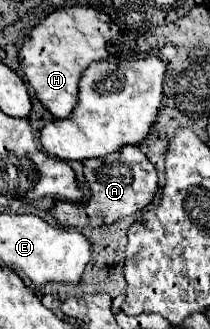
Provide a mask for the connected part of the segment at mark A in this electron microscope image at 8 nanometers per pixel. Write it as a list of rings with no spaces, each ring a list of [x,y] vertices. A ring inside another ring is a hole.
[[[124,145],[124,149],[112,153],[112,157],[100,157],[92,161],[82,161],[84,177],[90,189],[88,201],[56,201],[52,207],[52,215],[62,227],[100,227],[114,223],[126,215],[142,211],[158,189],[158,175],[154,165],[136,145]]]

